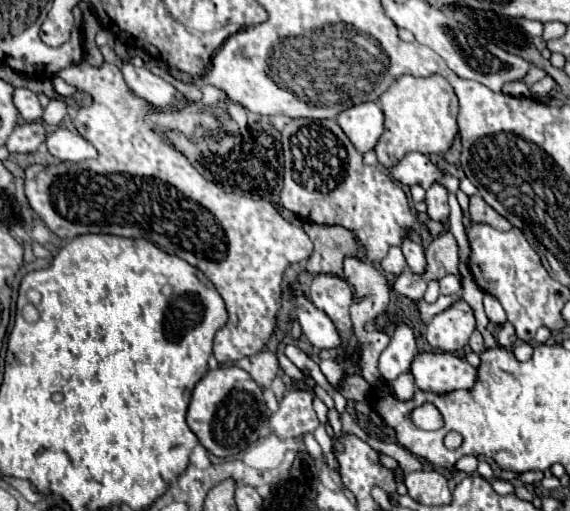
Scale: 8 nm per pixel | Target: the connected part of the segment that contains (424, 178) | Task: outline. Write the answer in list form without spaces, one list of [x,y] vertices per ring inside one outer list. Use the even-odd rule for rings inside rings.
[[[406,153],[392,169],[390,169],[392,177],[398,183],[406,183],[406,185],[422,185],[424,189],[428,189],[434,181],[442,183],[448,187],[448,191],[456,191],[460,181],[452,175],[444,175],[440,173],[440,169],[422,153]]]

